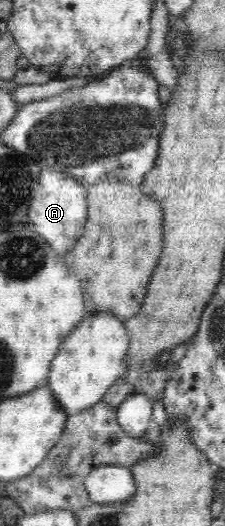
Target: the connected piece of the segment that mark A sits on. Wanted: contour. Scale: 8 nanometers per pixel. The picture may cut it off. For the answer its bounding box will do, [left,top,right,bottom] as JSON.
[29,170,88,255]

